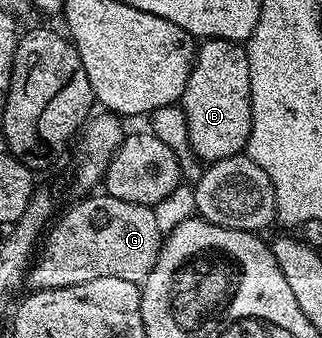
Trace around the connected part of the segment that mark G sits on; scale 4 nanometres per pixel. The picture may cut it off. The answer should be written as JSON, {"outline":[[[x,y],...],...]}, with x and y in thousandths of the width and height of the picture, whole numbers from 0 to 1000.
{"outline":[[[295,568],[248,586],[258,589],[236,609],[214,612],[186,639],[183,660],[177,645],[143,683],[118,743],[121,766],[115,751],[78,811],[93,855],[214,852],[227,840],[264,840],[264,828],[301,828],[314,817],[363,817],[363,828],[441,840],[488,769],[512,701],[509,683],[494,683],[484,624],[466,609],[363,592],[326,568]]]}

